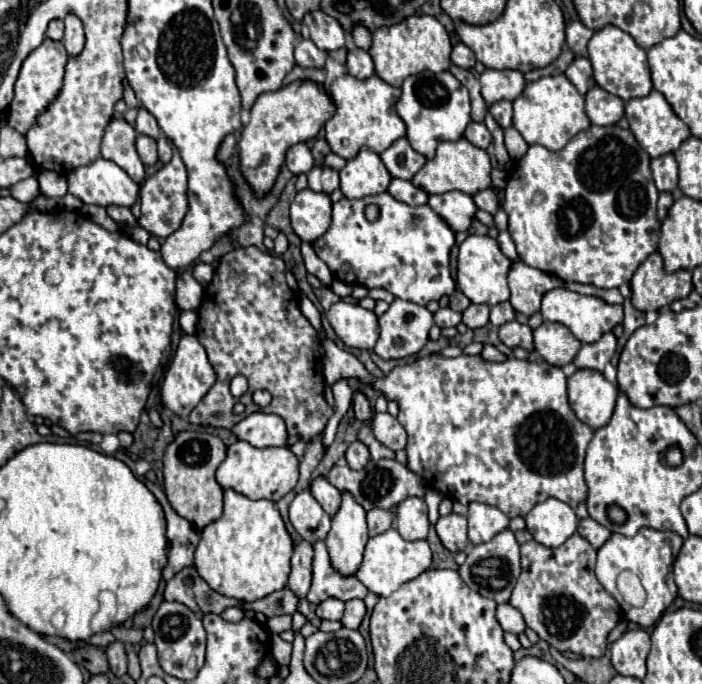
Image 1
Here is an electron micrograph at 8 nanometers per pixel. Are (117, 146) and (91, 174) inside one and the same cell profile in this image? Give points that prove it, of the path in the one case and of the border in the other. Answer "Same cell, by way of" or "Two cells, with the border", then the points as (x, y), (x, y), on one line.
Two cells, with the border (100, 156), (107, 161), (116, 163), (123, 171), (127, 172), (127, 175), (133, 181), (140, 184)

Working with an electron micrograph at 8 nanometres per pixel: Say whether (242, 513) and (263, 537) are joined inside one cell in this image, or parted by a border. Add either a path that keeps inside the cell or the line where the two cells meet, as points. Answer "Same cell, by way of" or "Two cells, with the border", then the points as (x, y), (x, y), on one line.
Same cell, by way of (253, 525)

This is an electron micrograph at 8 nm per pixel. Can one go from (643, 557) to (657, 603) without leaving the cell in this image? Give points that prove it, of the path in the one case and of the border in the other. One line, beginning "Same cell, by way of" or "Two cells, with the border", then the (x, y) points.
Same cell, by way of (654, 595)

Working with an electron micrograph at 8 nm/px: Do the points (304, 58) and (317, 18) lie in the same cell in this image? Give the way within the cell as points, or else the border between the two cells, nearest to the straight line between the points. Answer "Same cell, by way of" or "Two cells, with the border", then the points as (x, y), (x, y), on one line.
Two cells, with the border (310, 38), (311, 41), (313, 41), (313, 43), (319, 49), (321, 49), (321, 51), (326, 51), (328, 53)

